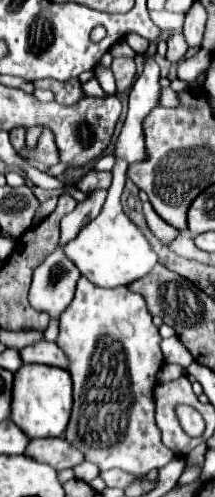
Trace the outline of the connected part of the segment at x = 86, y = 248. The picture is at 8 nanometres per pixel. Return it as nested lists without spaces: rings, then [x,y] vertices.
[[[117,159],[113,167],[113,183],[109,187],[107,201],[99,213],[97,219],[89,221],[75,239],[63,245],[63,253],[67,259],[79,267],[81,275],[87,277],[91,283],[99,287],[119,287],[119,285],[129,285],[135,279],[141,279],[151,271],[151,267],[157,265],[157,255],[149,247],[149,241],[143,237],[143,233],[127,219],[127,215],[121,209],[119,197],[125,185],[125,171],[127,171],[127,161]]]

